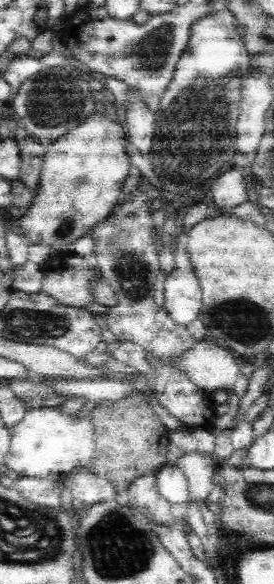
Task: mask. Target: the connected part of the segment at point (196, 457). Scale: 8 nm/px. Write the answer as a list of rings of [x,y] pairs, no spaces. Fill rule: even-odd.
[[[187,454],[187,456],[182,455],[178,460],[177,466],[179,466],[185,477],[188,479],[188,490],[189,490],[189,500],[188,503],[191,505],[210,505],[208,498],[211,495],[215,482],[213,479],[213,459],[211,459],[210,454]]]

